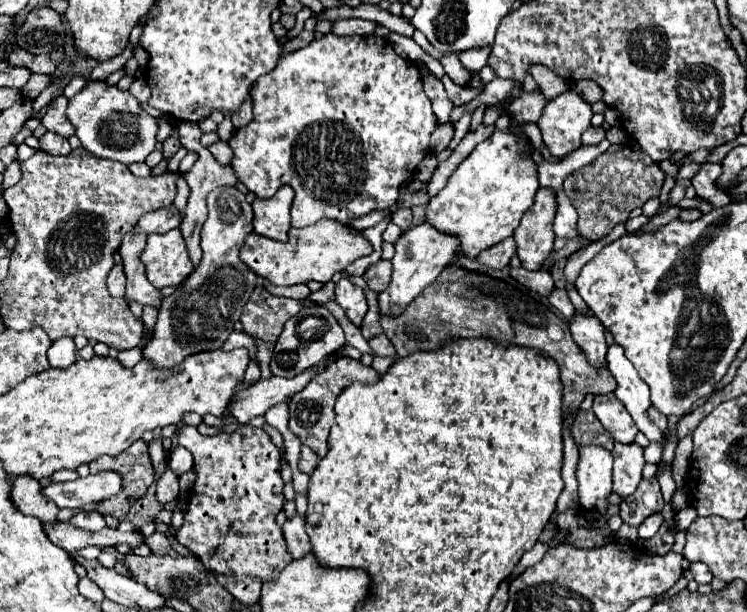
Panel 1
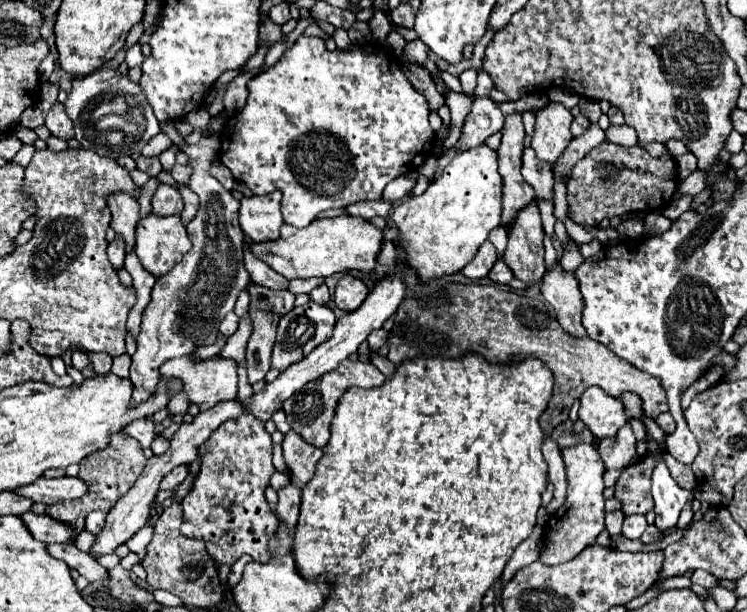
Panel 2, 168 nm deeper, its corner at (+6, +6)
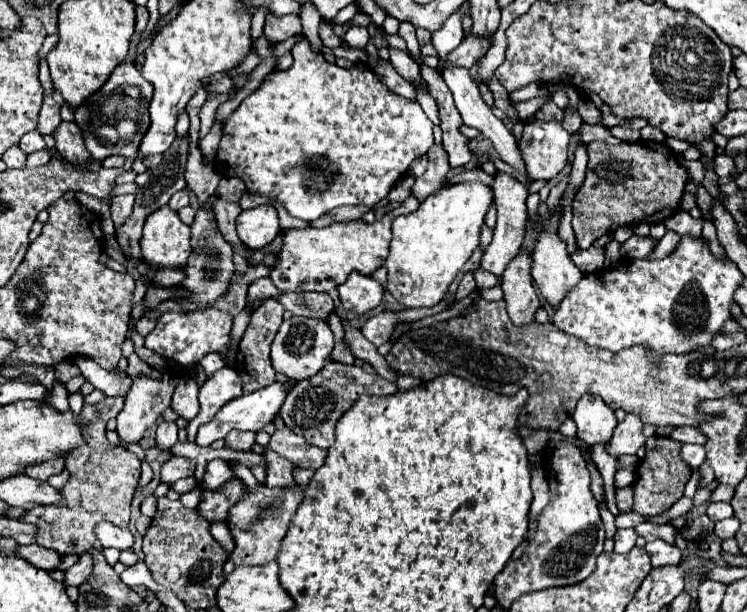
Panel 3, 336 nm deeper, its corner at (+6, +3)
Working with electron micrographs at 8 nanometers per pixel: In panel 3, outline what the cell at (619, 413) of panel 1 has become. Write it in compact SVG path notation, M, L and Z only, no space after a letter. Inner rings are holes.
M584 394L578 400L578 406L576 406L572 418L578 426L578 438L586 446L610 442L614 428L618 424L614 412L602 402L602 398L598 398L594 394Z

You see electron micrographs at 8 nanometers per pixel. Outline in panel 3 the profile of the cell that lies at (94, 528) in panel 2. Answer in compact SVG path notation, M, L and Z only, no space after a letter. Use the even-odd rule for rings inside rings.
M100 522L94 528L98 540L102 542L104 548L118 548L118 550L128 550L134 544L134 534L128 528L118 528L110 522Z

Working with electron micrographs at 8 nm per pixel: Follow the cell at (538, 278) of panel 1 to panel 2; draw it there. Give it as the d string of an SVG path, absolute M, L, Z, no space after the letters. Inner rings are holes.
M498 259L498 263L494 263L494 267L492 267L492 271L490 271L488 277L490 277L494 283L508 283L508 281L514 279L512 271L506 267L506 263L504 263L502 259Z

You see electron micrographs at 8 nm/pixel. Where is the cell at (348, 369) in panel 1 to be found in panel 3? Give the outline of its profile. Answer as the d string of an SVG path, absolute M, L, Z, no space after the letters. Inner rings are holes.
M328 362L318 374L314 374L308 380L296 382L296 386L288 392L280 416L284 424L294 430L294 434L302 434L306 442L318 448L328 448L334 444L334 426L340 420L344 412L350 410L350 406L362 396L390 396L396 394L398 388L392 382L386 382L378 374L368 374L360 366L348 366L340 362Z

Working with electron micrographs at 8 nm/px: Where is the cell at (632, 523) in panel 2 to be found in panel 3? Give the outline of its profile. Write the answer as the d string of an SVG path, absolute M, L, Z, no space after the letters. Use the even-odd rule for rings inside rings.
M632 528L626 530L618 530L614 536L614 552L616 554L626 554L634 548L636 544L636 532Z

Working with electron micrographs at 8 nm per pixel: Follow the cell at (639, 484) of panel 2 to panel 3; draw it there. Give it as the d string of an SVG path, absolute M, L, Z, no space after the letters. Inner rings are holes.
M652 436L646 440L646 458L636 468L634 482L634 512L642 516L658 516L678 502L684 494L684 486L690 480L690 466L680 456L682 442L664 436Z

